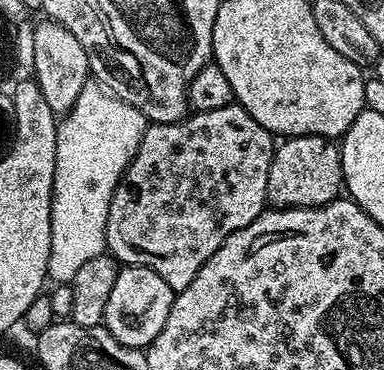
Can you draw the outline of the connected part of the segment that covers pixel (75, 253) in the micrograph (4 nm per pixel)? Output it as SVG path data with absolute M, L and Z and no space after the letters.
M90 81L79 95L76 111L69 122L57 125L57 152L51 197L51 253L48 278L57 285L72 284L73 278L95 257L106 254L105 234L113 194L129 162L137 155L147 126L145 115L131 104L112 95L96 81Z

